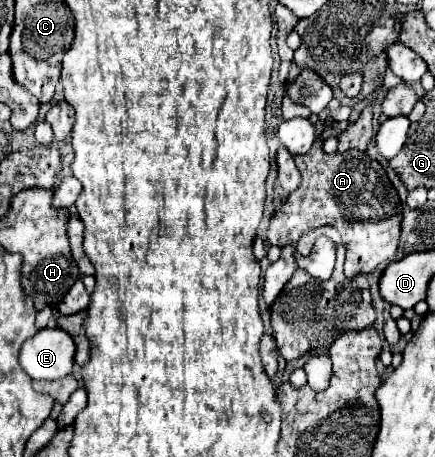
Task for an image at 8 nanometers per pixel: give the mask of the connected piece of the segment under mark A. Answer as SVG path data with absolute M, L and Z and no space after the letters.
M320 141L308 153L296 155L294 161L302 173L302 181L274 213L266 233L268 243L276 247L296 245L306 231L332 225L340 231L346 249L346 277L374 273L378 267L390 265L396 259L400 239L402 203L384 167L368 153L358 153L356 149L326 155Z

